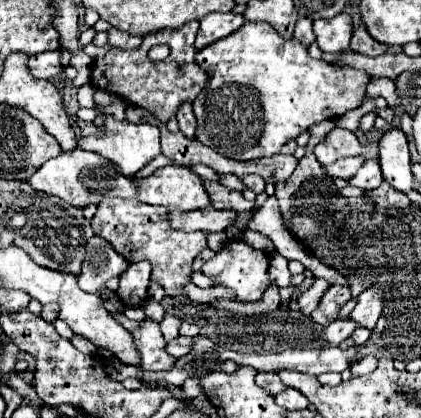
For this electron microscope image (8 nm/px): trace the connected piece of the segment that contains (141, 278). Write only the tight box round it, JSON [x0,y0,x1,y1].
[116,261,150,307]

